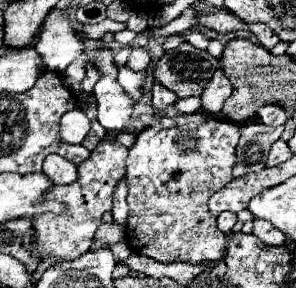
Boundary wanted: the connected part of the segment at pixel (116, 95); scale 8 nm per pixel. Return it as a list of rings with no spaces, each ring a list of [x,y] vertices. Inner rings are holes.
[[[104,47],[94,49],[94,65],[100,73],[100,79],[92,91],[98,101],[98,123],[104,129],[122,131],[130,123],[134,105],[126,95],[126,91],[116,81],[118,67],[114,63],[112,49]]]

